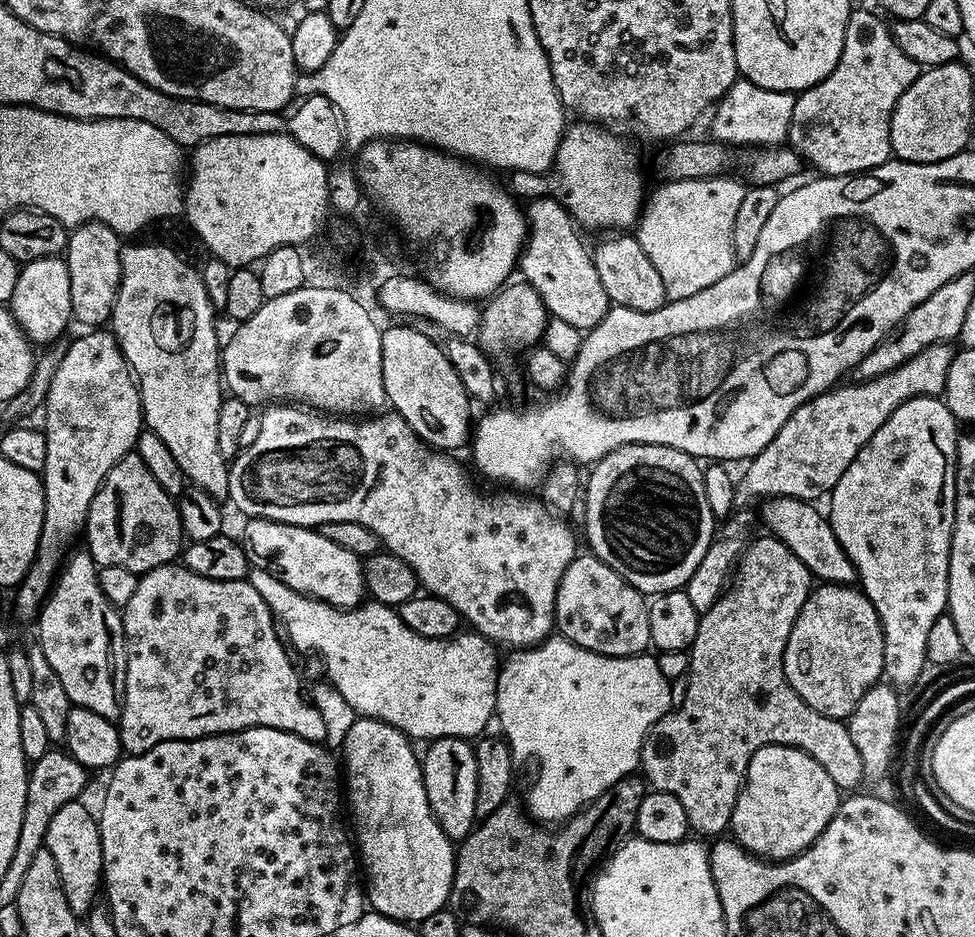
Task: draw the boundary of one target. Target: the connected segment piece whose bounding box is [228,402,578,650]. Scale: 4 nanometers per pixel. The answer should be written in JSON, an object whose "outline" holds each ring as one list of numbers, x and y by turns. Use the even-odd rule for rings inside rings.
{"outline":[[280,402,275,406,265,407,259,413,260,421,262,422,261,428,258,430,258,439,254,441,249,448,241,448,238,455,231,461,229,470,228,470,228,500,230,504,233,504,234,507,237,508,238,511,241,512,241,517,244,518,259,518,261,520,277,520,278,522,282,522,283,524,297,524,298,526,302,526,303,528,316,528,321,524,329,524,330,522,358,522,362,526,366,526,374,533,375,536,380,539,381,545,387,551,393,552,395,556,398,558,402,558,402,562,406,562,406,566,410,566,410,570,414,570,414,574,416,575,416,581,419,584,419,587,423,589,425,593,429,596,437,596,438,598,442,598,446,602,450,602,450,606,454,606,457,610,460,611,461,617,465,621,468,620,473,629,479,632,481,636,486,637,487,640,491,640,493,644,497,646,503,646,503,644,509,644,509,649,512,650,523,650,525,648,531,648,534,644,540,644,543,640,549,639,553,635,554,629,556,628,556,599,558,598,558,586,562,582,562,574,566,574,566,566,570,566,570,562,576,559,578,555,578,549,576,549,576,536,572,533,572,528,567,524,565,517,563,515,557,514,552,511,551,508,548,507,547,504,544,503,543,499,537,498,536,500,532,497,532,494,521,494,516,490,504,490,501,496,487,496,484,492,479,492,476,489,476,484,474,481,468,477,468,472,463,468,462,465,459,464,456,460,451,460,451,455,441,454,439,451,433,450,429,445,425,444,423,440,420,439,419,436,414,434,414,430,412,427,402,419,401,416,397,416,395,414,387,414,388,416,384,416,385,414,377,415,375,418,364,418,359,422,361,424,355,424,357,422,352,418,329,418,324,414,317,414,312,410,305,410,300,406,293,406,288,402]]}

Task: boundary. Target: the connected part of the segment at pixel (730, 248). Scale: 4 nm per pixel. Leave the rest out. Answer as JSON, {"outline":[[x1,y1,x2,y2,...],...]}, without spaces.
{"outline":[[731,175,714,176,706,180,673,180,661,183,656,193,647,197,643,205,640,219,634,228,636,241,646,250,646,258,654,265,654,270,662,278,662,286,666,286,668,300,681,300,714,286,726,274,730,274,738,261,734,254,734,217,738,214,738,206,742,206,746,188,739,179]]}

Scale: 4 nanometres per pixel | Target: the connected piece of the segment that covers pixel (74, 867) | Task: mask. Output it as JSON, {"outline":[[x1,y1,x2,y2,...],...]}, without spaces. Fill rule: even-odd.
{"outline":[[71,800,66,806,62,806,62,810,58,810,58,814,54,814,54,818,50,818,50,826,46,830,44,835,44,847,50,850,50,854,54,854,54,863,58,865,58,878,62,878,62,894,66,894,66,902,70,902,70,910,74,910,74,914,78,918,87,917,88,913,92,911,93,908,97,907,98,900,96,900,96,895,99,897,102,892,102,881,104,878,104,863,102,862,102,838,100,837,100,826,97,817,94,815,90,809,84,805,84,802,80,800]]}

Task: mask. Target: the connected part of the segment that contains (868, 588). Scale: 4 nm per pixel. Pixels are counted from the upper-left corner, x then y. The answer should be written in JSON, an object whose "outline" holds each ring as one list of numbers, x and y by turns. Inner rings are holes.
{"outline":[[915,396,912,400,902,402,882,426,870,438,868,444,862,446,862,450,846,466,846,474,838,478,838,486,834,486,830,493,832,505,826,508,826,515,832,522,832,529,850,562,856,568,859,587,867,596,874,610,880,616,880,625,884,631,884,675,883,679,887,681,892,688,903,690,908,688,920,675,928,664,928,655,926,654,926,637,930,635,930,629,938,618,945,615,948,607,948,571,950,570,950,546,952,545,952,531,954,530,954,518,956,517,956,442,958,439,958,421,953,416,952,411,948,409,947,403,943,399,935,396]]}

